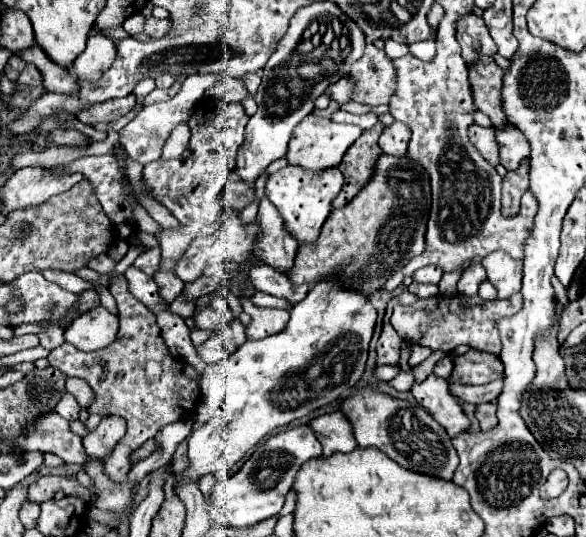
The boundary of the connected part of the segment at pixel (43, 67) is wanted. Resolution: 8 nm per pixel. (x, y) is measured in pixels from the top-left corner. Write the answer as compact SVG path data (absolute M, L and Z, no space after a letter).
M34 45L34 49L30 49L24 55L24 61L34 63L38 67L38 71L42 73L42 85L46 87L46 91L72 91L74 77L70 75L70 71L54 65L38 45Z

